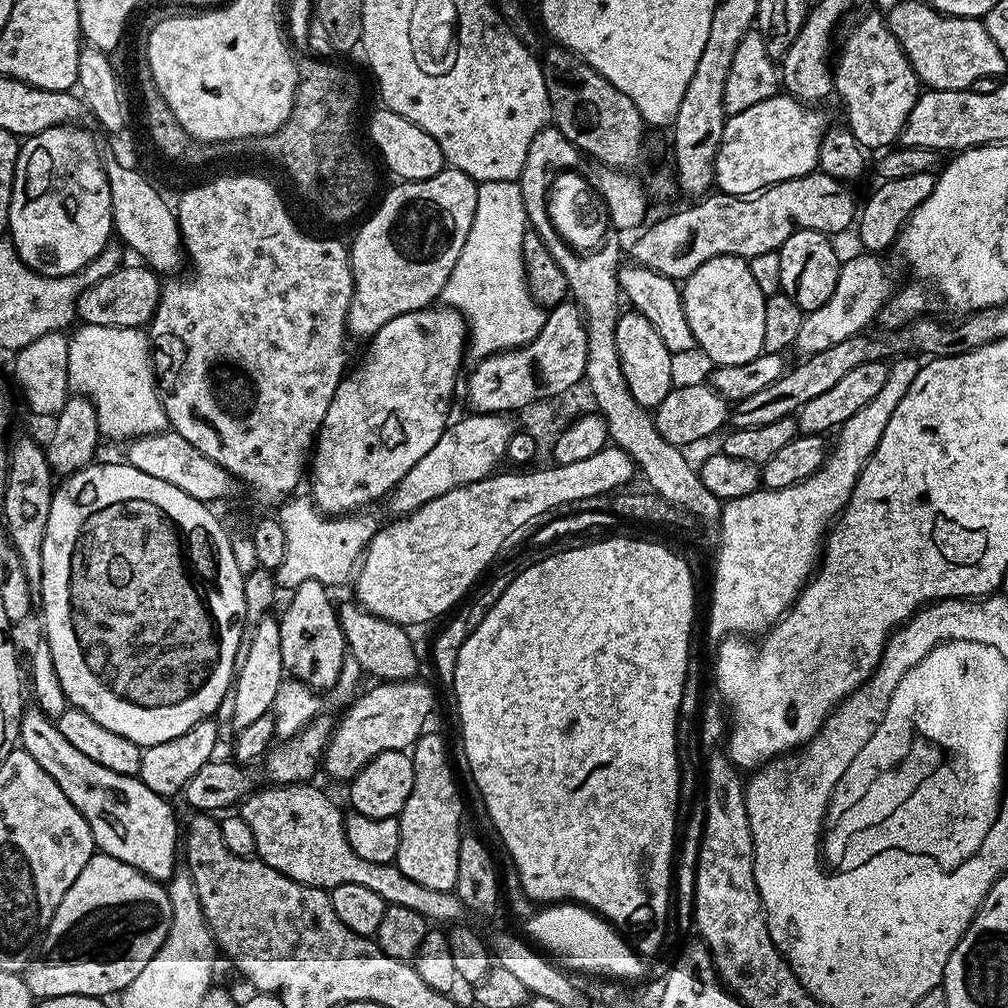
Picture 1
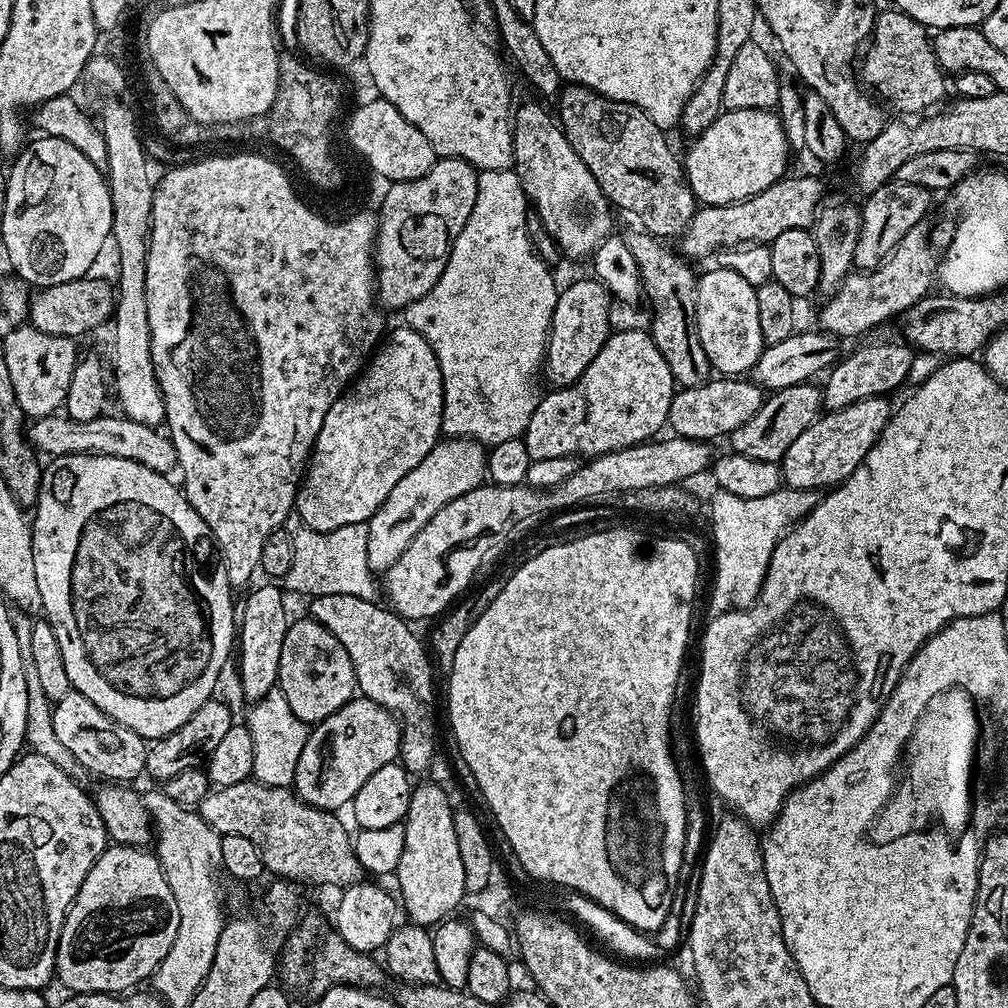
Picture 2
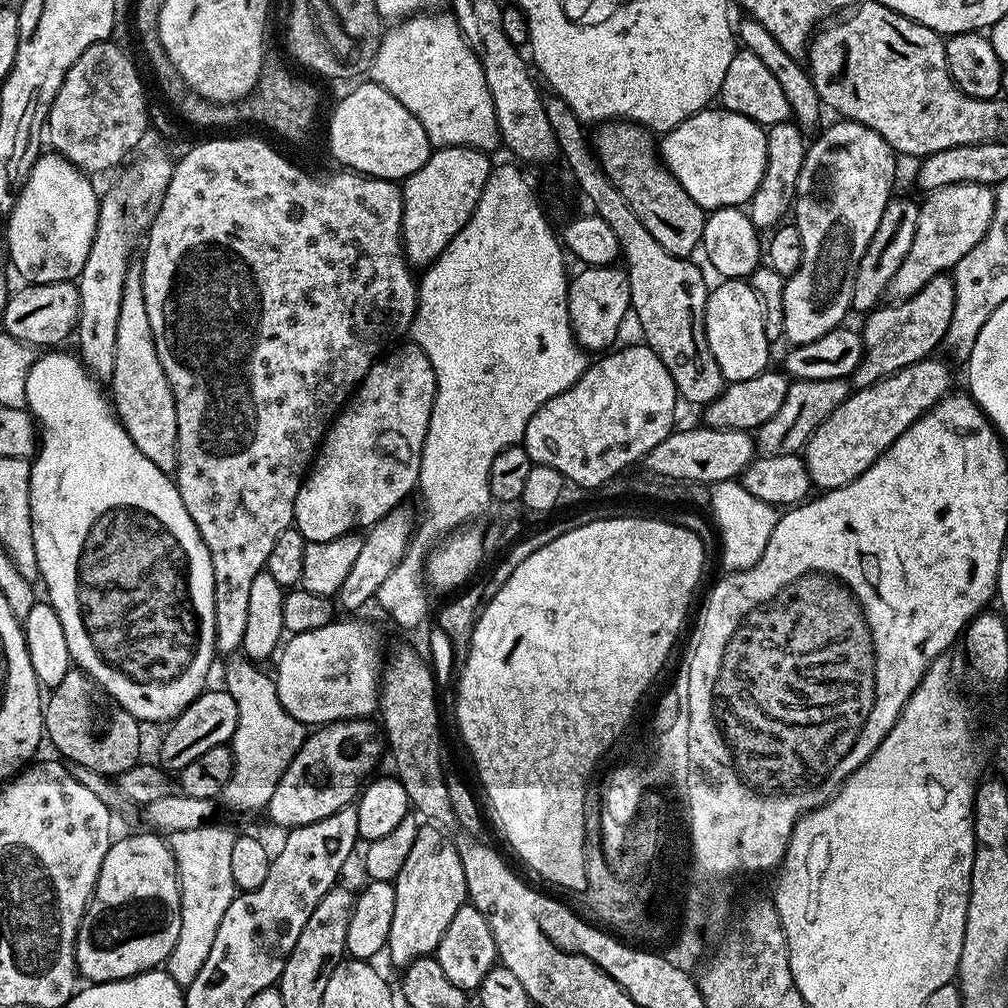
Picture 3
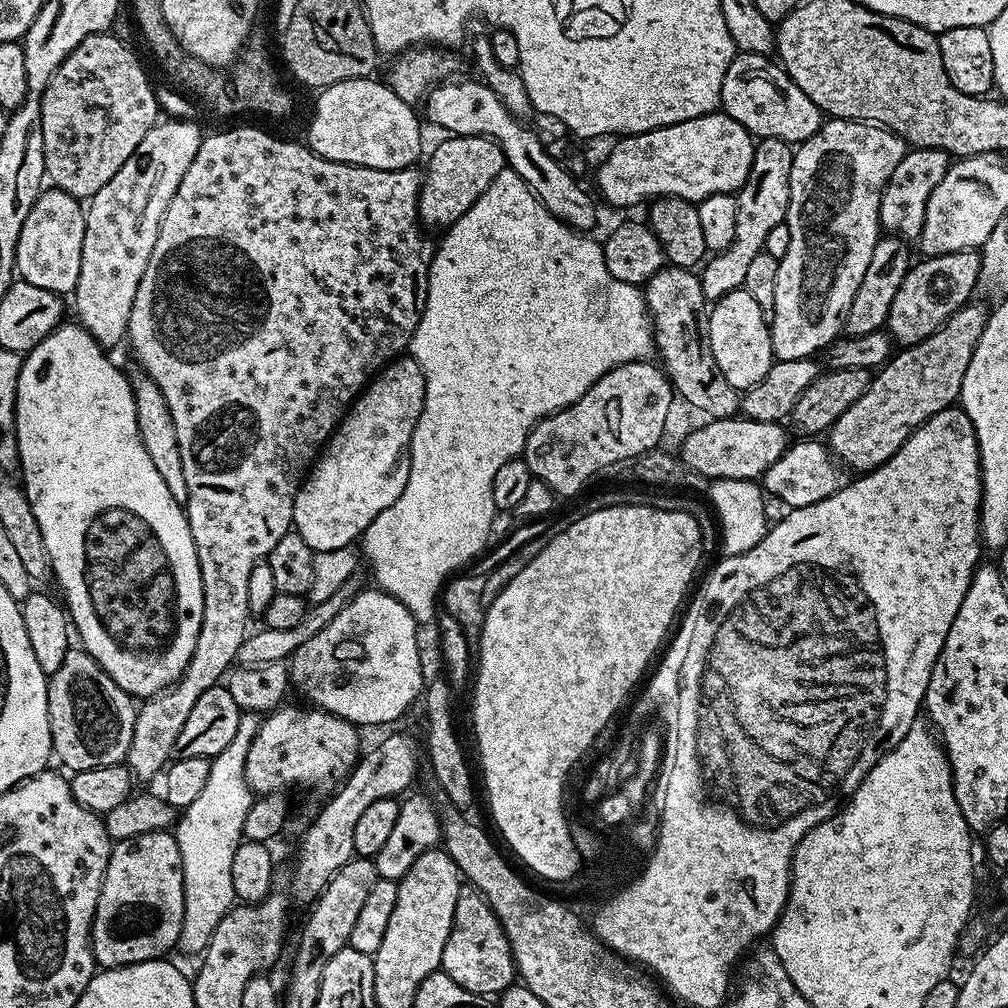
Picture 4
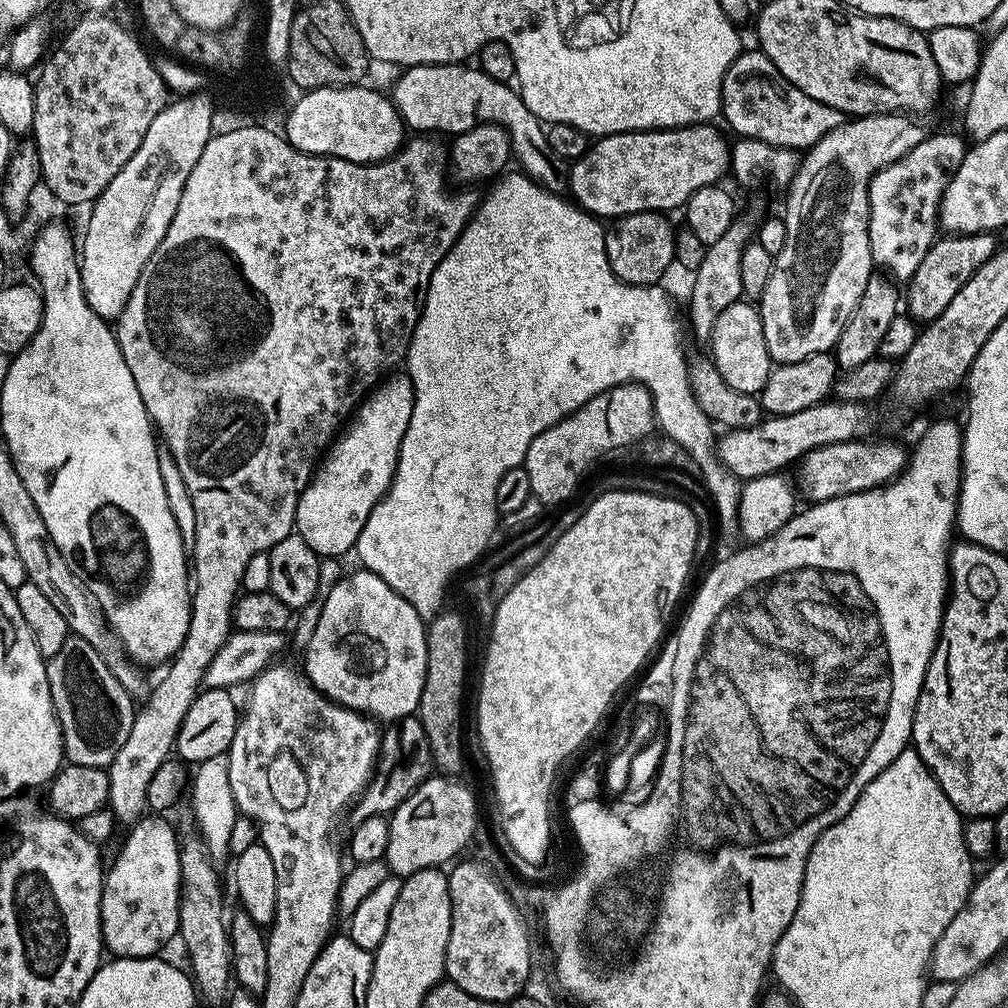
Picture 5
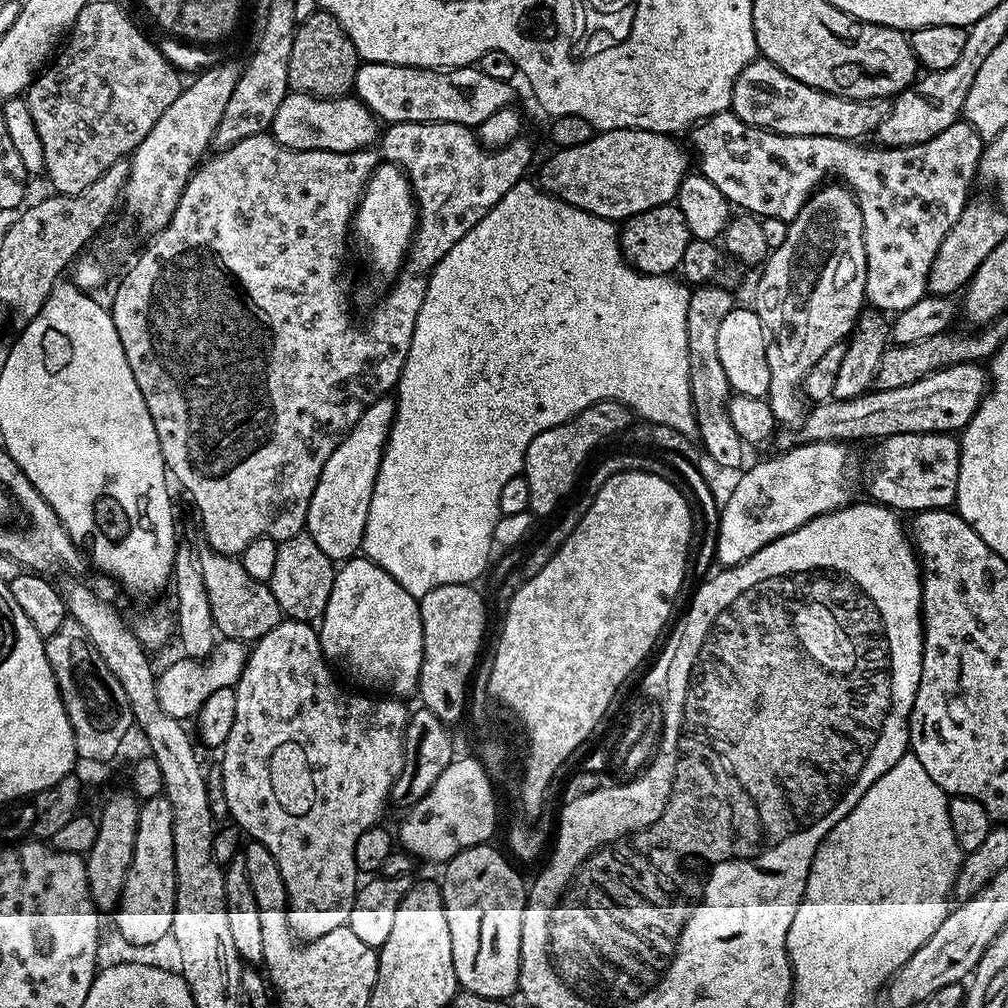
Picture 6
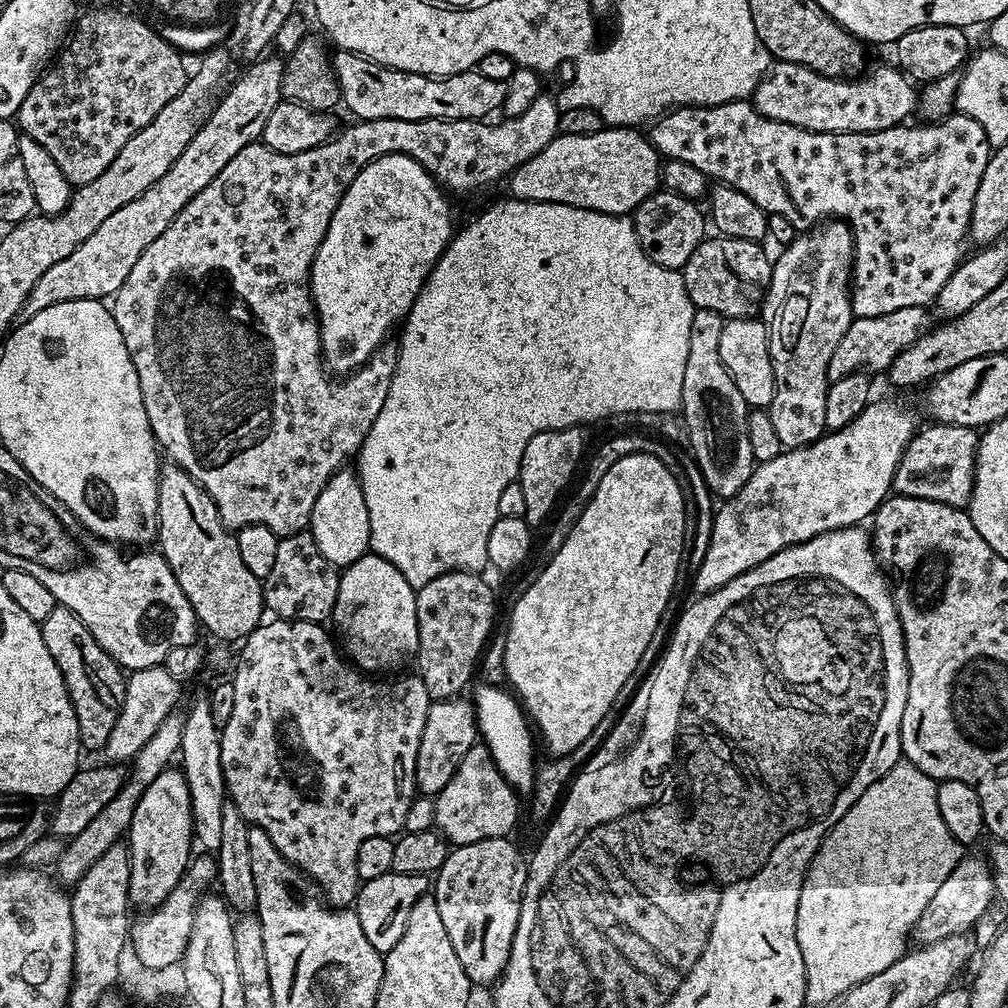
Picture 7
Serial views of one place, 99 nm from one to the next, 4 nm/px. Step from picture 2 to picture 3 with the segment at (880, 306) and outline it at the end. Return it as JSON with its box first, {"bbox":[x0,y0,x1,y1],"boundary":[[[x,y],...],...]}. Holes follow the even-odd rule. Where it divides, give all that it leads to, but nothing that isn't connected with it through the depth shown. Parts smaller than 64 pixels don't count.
{"bbox":[887,182,996,302],"boundary":[[[962,182],[942,186],[942,190],[927,193],[920,204],[918,230],[914,230],[914,246],[898,266],[898,274],[890,282],[887,295],[899,302],[918,294],[926,282],[947,273],[988,233],[996,209],[996,193],[989,185]]]}

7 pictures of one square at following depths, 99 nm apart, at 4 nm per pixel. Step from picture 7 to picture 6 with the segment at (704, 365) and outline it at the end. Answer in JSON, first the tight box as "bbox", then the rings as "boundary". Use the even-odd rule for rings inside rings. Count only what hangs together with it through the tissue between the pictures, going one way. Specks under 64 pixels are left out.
{"bbox":[686,286,746,469],"boundary":[[[696,286],[691,289],[686,310],[686,350],[690,354],[690,394],[699,443],[706,456],[718,467],[739,469],[739,464],[744,460],[746,445],[740,439],[738,430],[734,430],[730,423],[730,389],[726,370],[722,370],[722,362],[718,362],[718,330],[722,327],[726,314],[730,314],[734,307],[734,300],[728,292],[731,291],[724,286]]]}

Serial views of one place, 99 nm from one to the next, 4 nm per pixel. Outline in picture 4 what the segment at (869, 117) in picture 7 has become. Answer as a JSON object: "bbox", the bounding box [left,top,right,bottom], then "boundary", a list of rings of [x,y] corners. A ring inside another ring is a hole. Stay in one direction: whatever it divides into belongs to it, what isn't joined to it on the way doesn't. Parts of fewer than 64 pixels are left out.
{"bbox":[720,52,822,146],"boundary":[[[740,52],[733,56],[726,78],[722,78],[720,108],[753,138],[778,138],[793,146],[809,140],[822,123],[820,108],[798,90],[783,67],[775,59],[756,52]]]}

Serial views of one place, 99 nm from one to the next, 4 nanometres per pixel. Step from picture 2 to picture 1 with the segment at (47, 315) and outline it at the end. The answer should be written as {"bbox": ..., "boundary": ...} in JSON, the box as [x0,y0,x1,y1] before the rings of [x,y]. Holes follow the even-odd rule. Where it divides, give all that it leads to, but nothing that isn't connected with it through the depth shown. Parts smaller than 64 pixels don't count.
{"bbox":[77,264,162,328],"boundary":[[[144,264],[123,265],[96,284],[87,285],[77,300],[77,317],[98,326],[142,328],[151,323],[160,300],[162,282],[159,275]]]}

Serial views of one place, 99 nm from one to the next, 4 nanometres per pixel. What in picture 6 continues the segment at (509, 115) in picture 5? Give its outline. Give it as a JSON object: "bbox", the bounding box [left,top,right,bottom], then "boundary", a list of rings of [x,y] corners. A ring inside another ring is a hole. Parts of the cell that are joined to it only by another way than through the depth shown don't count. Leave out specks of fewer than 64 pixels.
{"bbox":[354,62,513,126],"boundary":[[[364,62],[356,69],[354,96],[372,111],[373,116],[388,124],[454,122],[478,126],[490,118],[494,110],[513,103],[512,87],[509,81],[482,74],[479,66],[437,70]]]}

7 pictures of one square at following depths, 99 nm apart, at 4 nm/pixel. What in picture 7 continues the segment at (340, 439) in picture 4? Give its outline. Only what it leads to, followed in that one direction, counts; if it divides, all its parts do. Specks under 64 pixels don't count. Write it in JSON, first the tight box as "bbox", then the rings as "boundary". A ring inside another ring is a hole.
{"bbox":[310,466,370,570],"boundary":[[[348,466],[341,468],[326,486],[322,486],[322,494],[318,494],[318,502],[314,502],[310,525],[314,542],[318,542],[318,550],[322,550],[322,558],[341,570],[370,552],[370,514],[366,510],[360,477],[350,469]]]}

